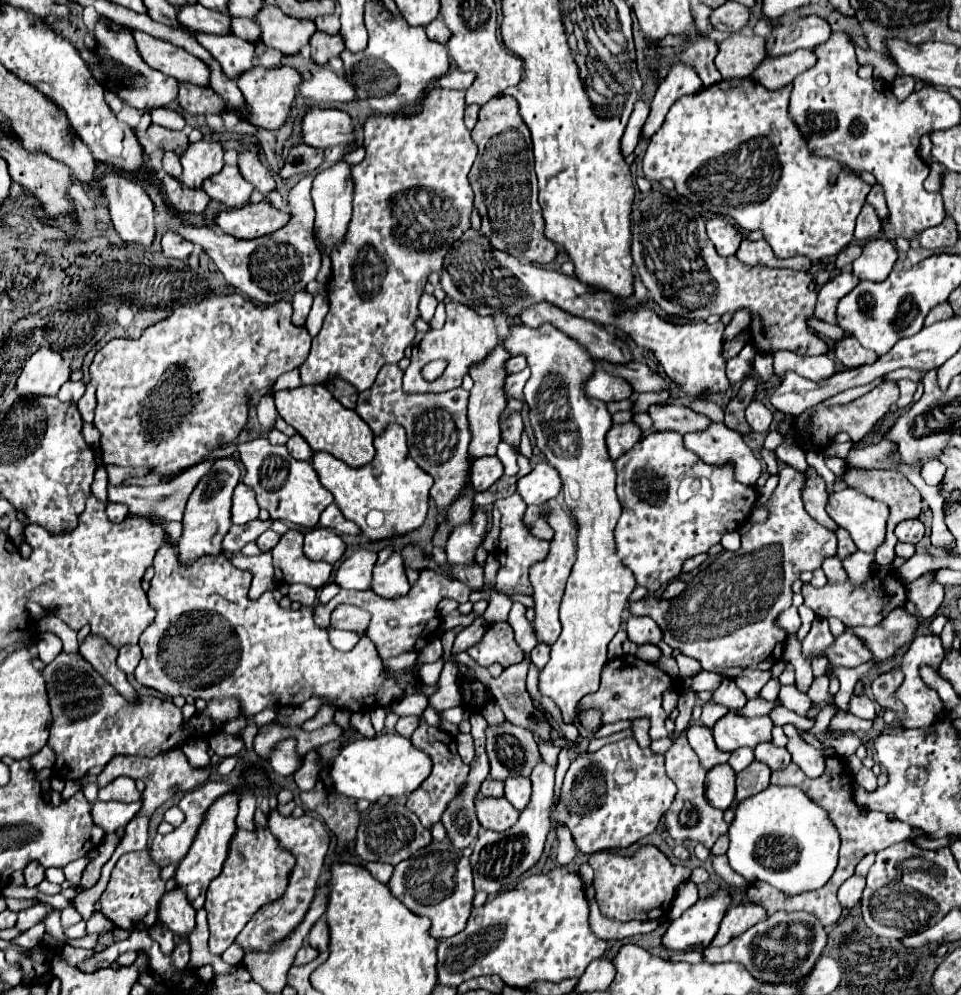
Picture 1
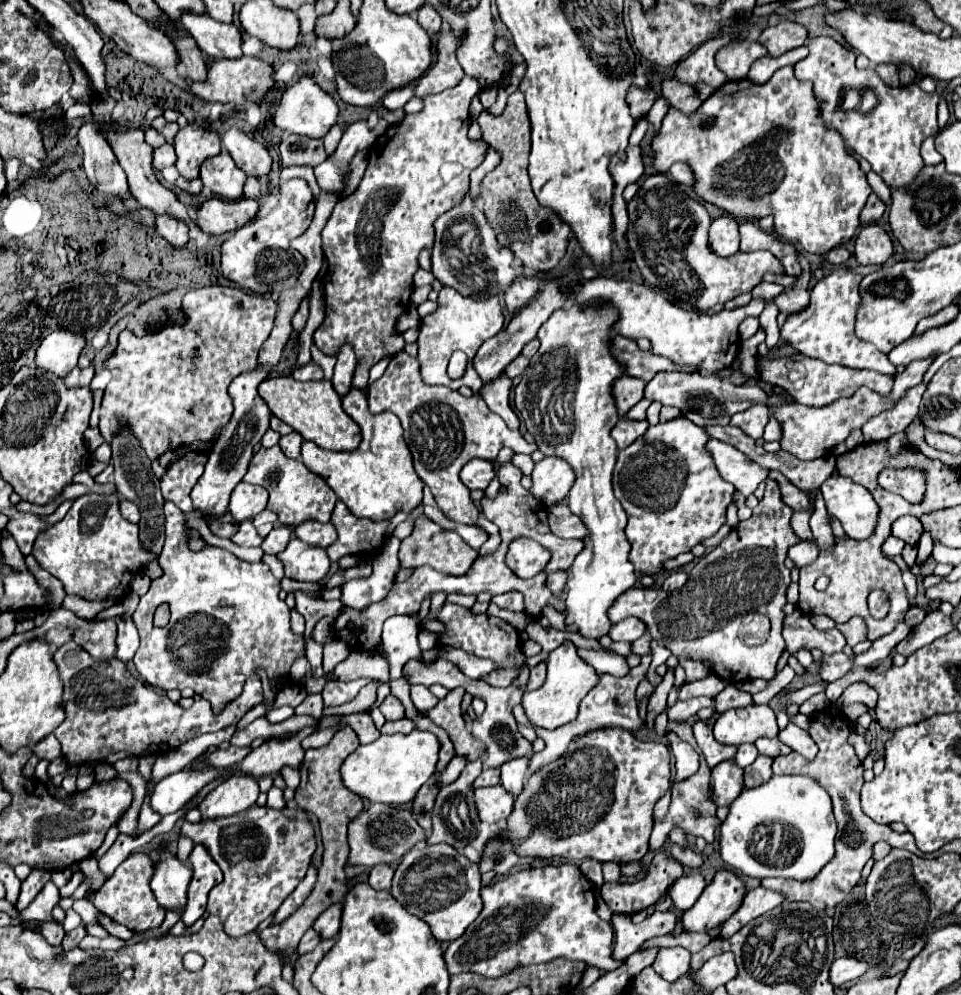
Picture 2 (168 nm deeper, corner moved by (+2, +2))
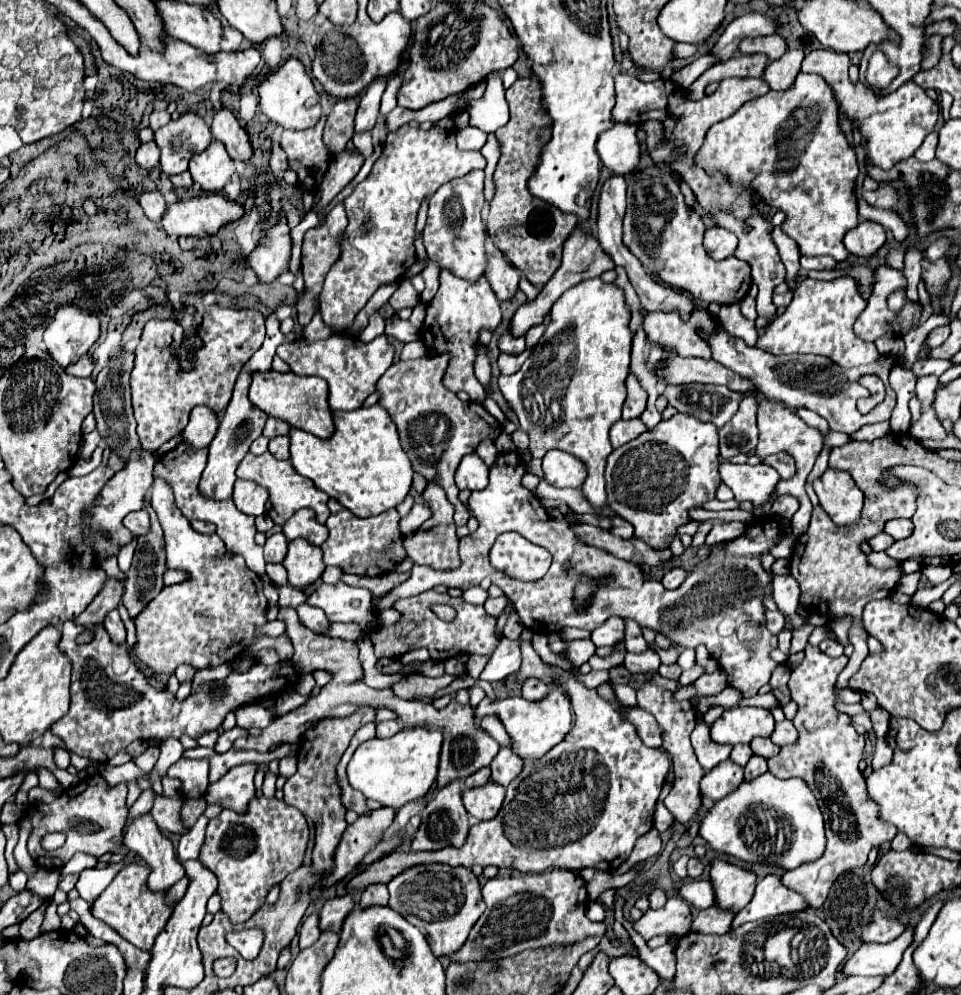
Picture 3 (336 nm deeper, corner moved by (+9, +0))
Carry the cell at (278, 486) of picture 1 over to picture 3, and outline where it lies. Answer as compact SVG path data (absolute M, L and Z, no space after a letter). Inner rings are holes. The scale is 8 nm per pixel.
M269 451L263 453L263 455L247 453L245 459L241 461L239 469L237 469L237 477L239 477L239 479L249 479L249 481L253 481L253 483L257 483L257 485L261 485L261 487L265 487L265 489L269 491L269 503L271 503L271 511L269 511L269 513L275 515L275 523L277 523L277 525L285 525L285 521L287 521L293 513L297 513L299 509L303 509L303 507L313 509L315 515L317 515L317 521L319 521L321 525L323 525L323 523L327 521L327 517L329 517L329 507L327 507L329 495L325 495L319 487L315 487L313 481L301 477L301 475L293 469L291 461L279 461L279 459L275 459L273 455L269 455Z

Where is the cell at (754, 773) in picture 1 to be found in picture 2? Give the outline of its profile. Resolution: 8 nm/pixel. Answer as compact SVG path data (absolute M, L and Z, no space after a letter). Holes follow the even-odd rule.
M758 755L756 761L744 769L746 787L756 787L756 785L762 785L764 781L768 781L772 777L772 769L770 767L772 767L772 757Z

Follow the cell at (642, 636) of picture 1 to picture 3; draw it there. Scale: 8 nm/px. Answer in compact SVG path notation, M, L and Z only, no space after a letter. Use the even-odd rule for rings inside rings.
M611 617L605 621L603 627L597 627L591 633L591 641L597 647L605 647L605 645L615 645L619 641L623 641L625 637L625 621L621 617Z

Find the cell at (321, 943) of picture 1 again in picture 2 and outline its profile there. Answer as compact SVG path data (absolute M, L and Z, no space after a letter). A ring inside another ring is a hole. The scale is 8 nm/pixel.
M336 903L328 907L314 923L314 929L322 935L322 939L332 939L338 929L340 929L340 919L342 919L342 903Z

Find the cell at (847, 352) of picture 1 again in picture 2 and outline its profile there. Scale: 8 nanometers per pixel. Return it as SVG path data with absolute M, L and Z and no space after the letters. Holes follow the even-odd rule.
M840 267L822 277L810 291L808 307L788 315L786 323L780 329L780 339L798 353L822 359L826 363L836 363L850 369L874 369L878 373L896 375L896 365L888 361L888 355L874 345L858 339L854 333L856 311L860 305L860 281L862 275L846 267Z

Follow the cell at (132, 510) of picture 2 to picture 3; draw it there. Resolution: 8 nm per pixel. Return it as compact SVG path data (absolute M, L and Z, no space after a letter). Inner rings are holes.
M145 509L141 511L131 511L125 519L123 519L123 525L133 531L133 535L143 535L149 531L149 515Z

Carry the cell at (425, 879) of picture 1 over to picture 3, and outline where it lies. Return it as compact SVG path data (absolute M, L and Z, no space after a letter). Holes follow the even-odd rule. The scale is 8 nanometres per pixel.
M443 863L409 867L409 871L395 875L389 881L389 907L401 913L427 937L437 957L455 953L465 943L473 923L485 911L481 887L471 869L449 867Z

